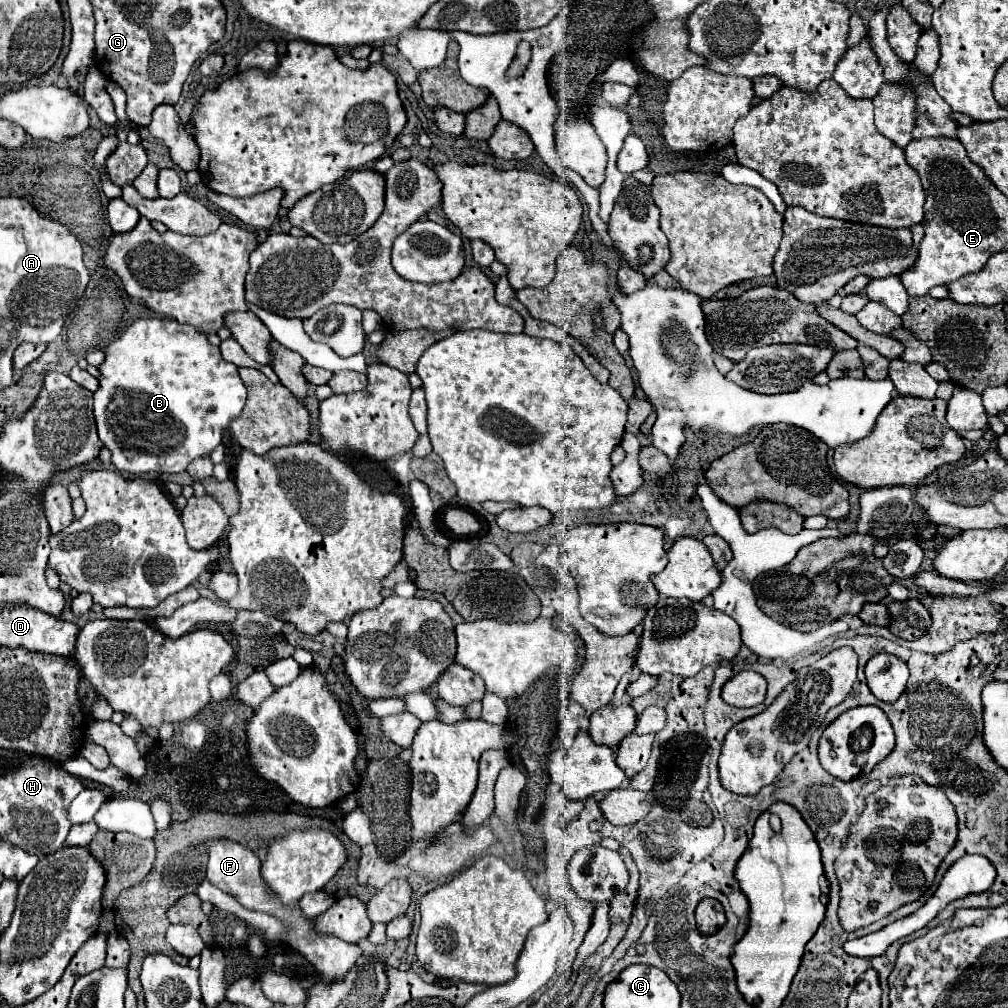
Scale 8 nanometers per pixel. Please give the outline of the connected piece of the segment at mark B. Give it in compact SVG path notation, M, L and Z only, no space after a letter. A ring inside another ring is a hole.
M139 318L119 340L105 350L105 362L99 366L99 390L95 392L95 422L101 442L111 450L113 466L131 474L177 474L189 462L209 456L221 444L229 422L241 414L247 388L237 374L237 366L225 362L219 348L207 342L205 334L175 320Z

